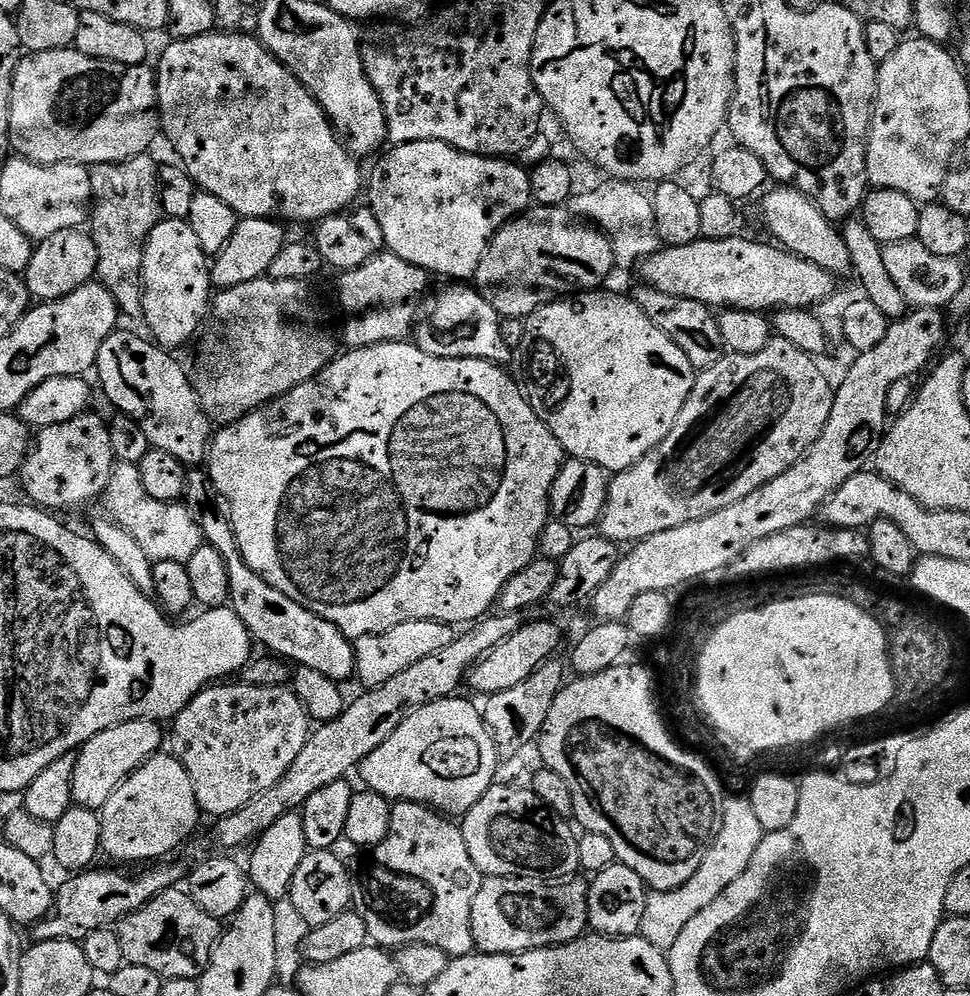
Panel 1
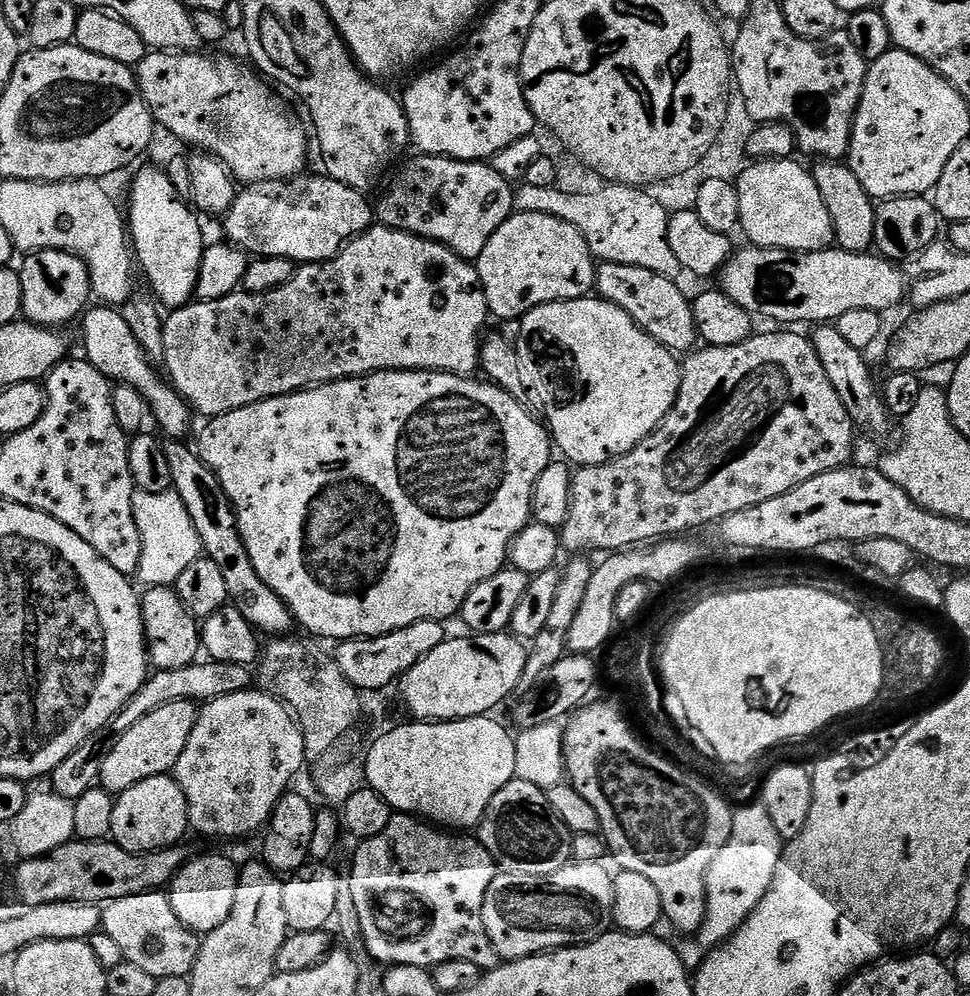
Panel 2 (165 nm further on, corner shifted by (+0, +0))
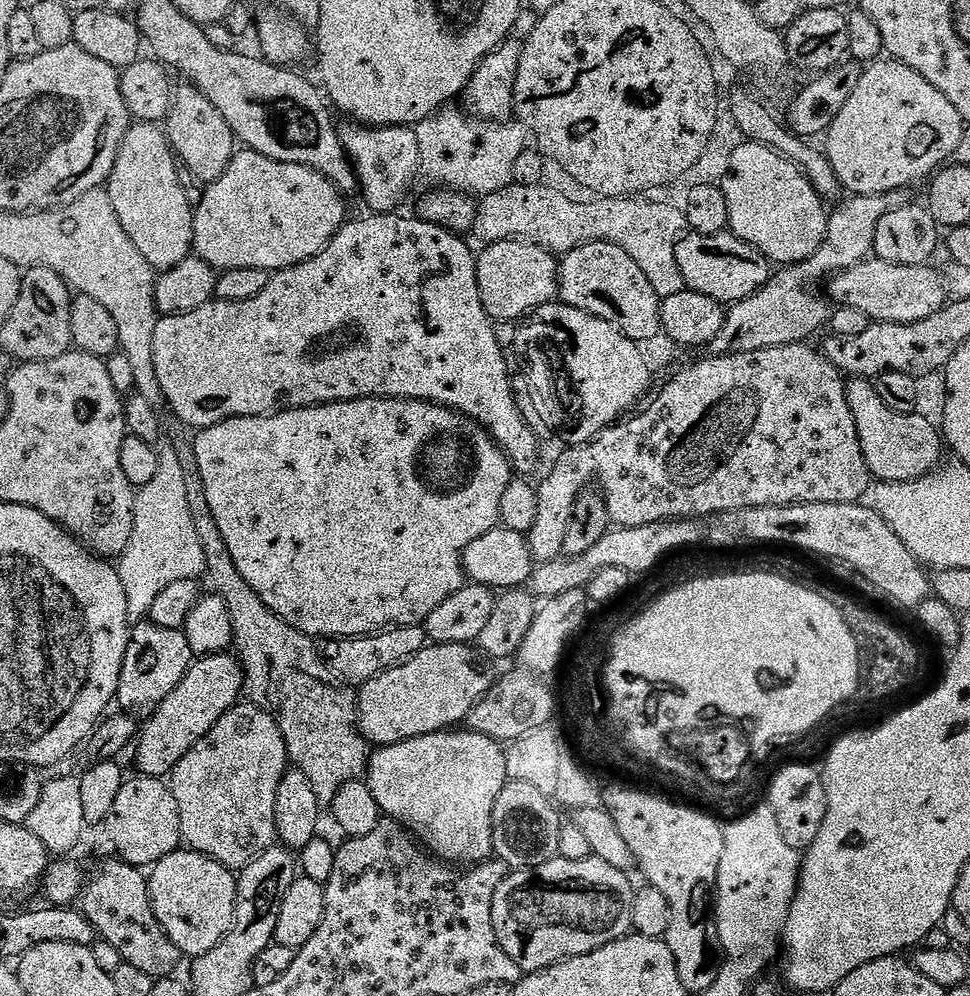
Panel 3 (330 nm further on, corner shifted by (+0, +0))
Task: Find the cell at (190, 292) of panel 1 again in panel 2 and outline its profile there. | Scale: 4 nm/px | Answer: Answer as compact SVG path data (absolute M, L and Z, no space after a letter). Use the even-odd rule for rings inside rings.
M163 167L144 168L133 178L128 208L126 204L130 244L134 249L139 271L140 268L144 271L144 276L152 287L151 295L165 309L182 308L196 295L198 270L202 266L206 247L199 219L201 217L176 193Z

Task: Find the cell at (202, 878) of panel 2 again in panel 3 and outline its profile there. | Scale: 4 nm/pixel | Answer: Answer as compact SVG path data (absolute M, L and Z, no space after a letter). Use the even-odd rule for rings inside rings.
M177 850L152 865L148 876L154 914L170 942L185 957L195 958L214 950L232 928L236 917L237 877L201 852Z

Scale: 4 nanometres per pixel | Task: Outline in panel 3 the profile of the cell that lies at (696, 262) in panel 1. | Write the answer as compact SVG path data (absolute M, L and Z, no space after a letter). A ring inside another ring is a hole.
M869 258L853 268L835 273L827 285L826 292L837 305L854 306L858 310L863 310L873 322L881 324L922 322L922 318L938 314L938 310L942 310L950 300L941 269L932 267L928 264L902 266L894 262Z

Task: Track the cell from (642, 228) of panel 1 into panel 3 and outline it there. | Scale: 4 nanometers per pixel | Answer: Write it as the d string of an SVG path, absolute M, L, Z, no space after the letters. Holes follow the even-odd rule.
M515 182L502 190L483 197L476 210L476 220L471 235L481 240L481 245L497 244L503 240L528 240L540 244L547 252L563 254L595 240L605 240L614 246L622 246L634 262L638 262L642 274L650 278L654 294L661 298L685 291L682 270L678 270L676 247L686 232L683 211L675 203L659 204L643 198L587 198L571 200L556 188L522 186Z

